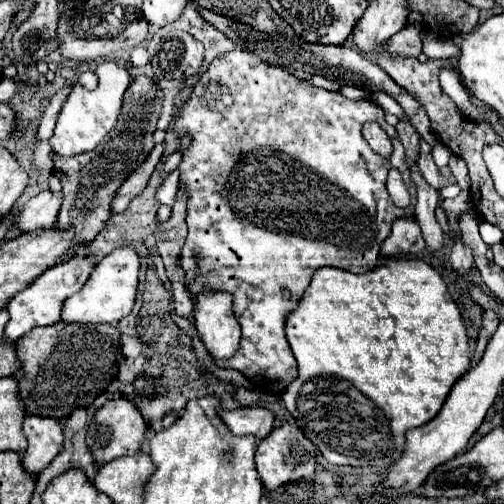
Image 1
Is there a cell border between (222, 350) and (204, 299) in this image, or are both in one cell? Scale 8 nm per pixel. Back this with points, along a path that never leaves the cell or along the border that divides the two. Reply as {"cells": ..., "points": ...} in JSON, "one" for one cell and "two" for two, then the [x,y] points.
{"cells":"one","points":[[213,314]]}

